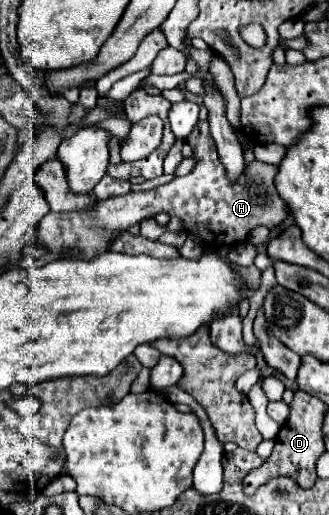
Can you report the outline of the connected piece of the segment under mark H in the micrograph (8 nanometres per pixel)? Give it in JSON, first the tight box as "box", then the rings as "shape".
{"box":[36,121,286,261],"shape":[[[198,121],[194,131],[188,135],[186,143],[192,147],[194,169],[186,177],[174,177],[170,183],[160,185],[150,191],[128,193],[122,197],[112,197],[106,201],[96,201],[84,211],[74,213],[46,213],[36,231],[36,245],[48,249],[48,253],[58,253],[70,259],[92,261],[100,253],[110,251],[112,241],[128,231],[134,223],[144,217],[154,217],[158,211],[166,211],[174,217],[180,217],[188,231],[194,231],[202,237],[206,247],[234,245],[244,241],[256,225],[276,227],[286,219],[286,203],[278,199],[274,187],[274,175],[278,173],[276,165],[252,161],[246,165],[244,175],[236,185],[228,183],[224,177],[224,167],[220,165],[216,143],[208,141],[208,121]]]}

